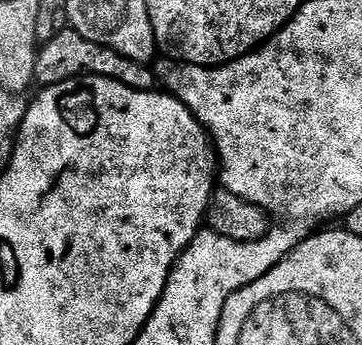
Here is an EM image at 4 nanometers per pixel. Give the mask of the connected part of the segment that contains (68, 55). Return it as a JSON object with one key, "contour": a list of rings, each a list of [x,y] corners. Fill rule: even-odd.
{"contour":[[[70,28],[53,36],[53,40],[42,43],[35,55],[35,82],[43,88],[61,84],[70,78],[81,78],[84,74],[96,74],[125,84],[134,90],[154,90],[157,86],[157,74],[154,74],[151,69],[150,65],[129,60],[113,52],[108,46],[93,44],[93,40],[85,40],[85,36]]]}

